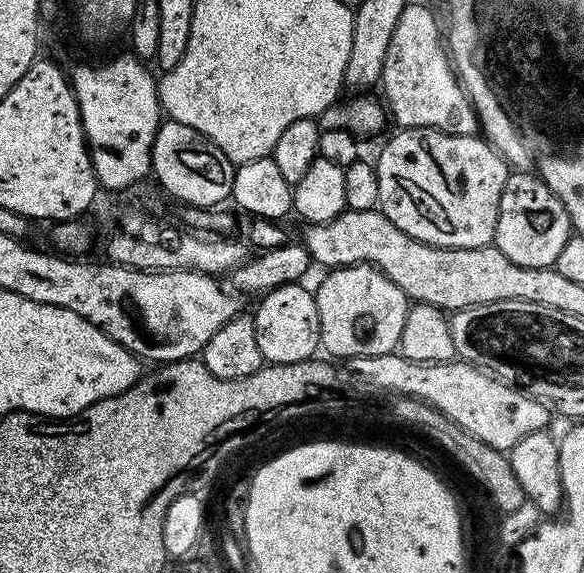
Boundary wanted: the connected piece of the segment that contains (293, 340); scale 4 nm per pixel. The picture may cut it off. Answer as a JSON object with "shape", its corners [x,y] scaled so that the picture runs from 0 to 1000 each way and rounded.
{"shape":[[[519,494],[483,497],[473,504],[459,506],[442,520],[443,534],[433,539],[433,551],[440,578],[440,606],[447,606],[452,632],[467,637],[493,637],[510,630],[531,630],[541,621],[543,611],[548,607],[543,529],[538,510],[531,503],[526,506],[522,499],[524,496]]]}

